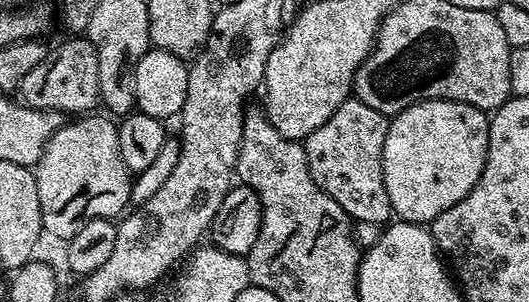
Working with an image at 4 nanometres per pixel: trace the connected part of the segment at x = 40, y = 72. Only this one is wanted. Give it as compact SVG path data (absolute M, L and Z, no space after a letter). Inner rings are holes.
M72 36L63 41L56 49L52 48L25 79L21 79L17 90L22 104L34 109L57 111L64 115L87 115L94 105L100 104L99 84L97 83L97 51L86 36Z

